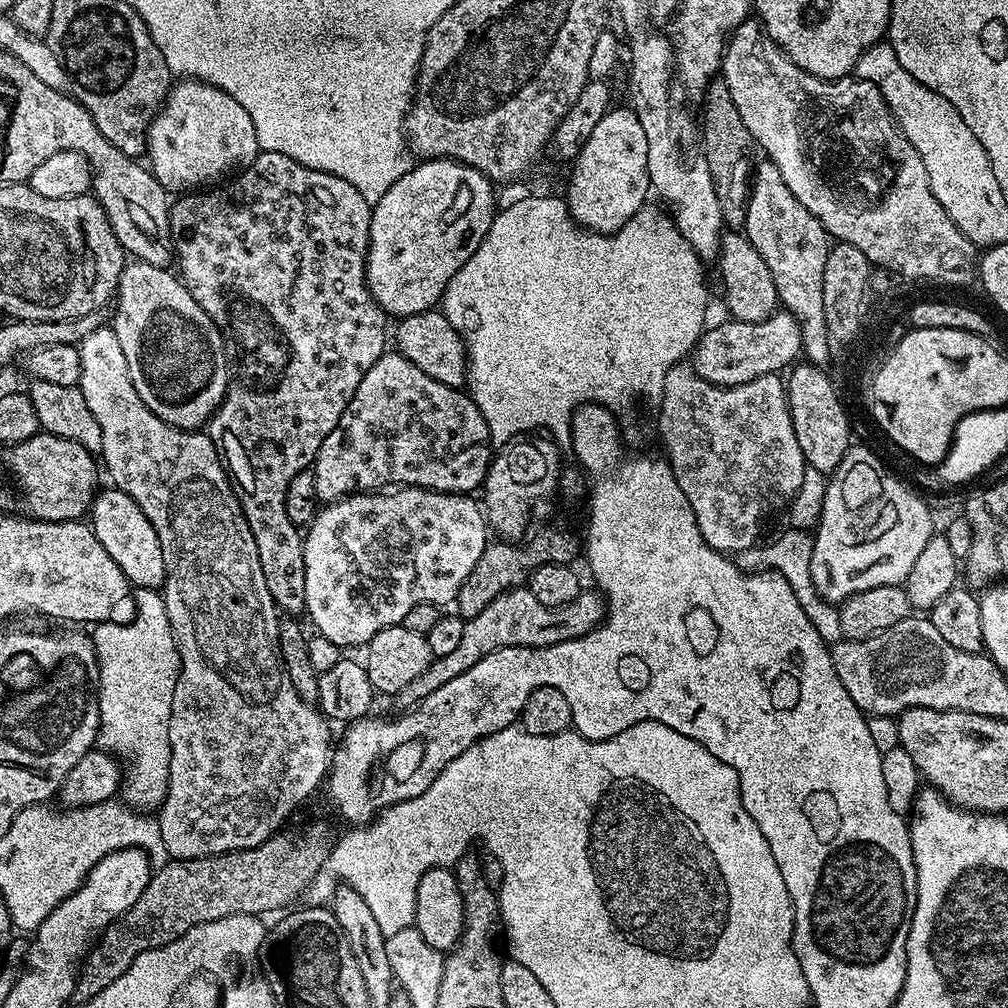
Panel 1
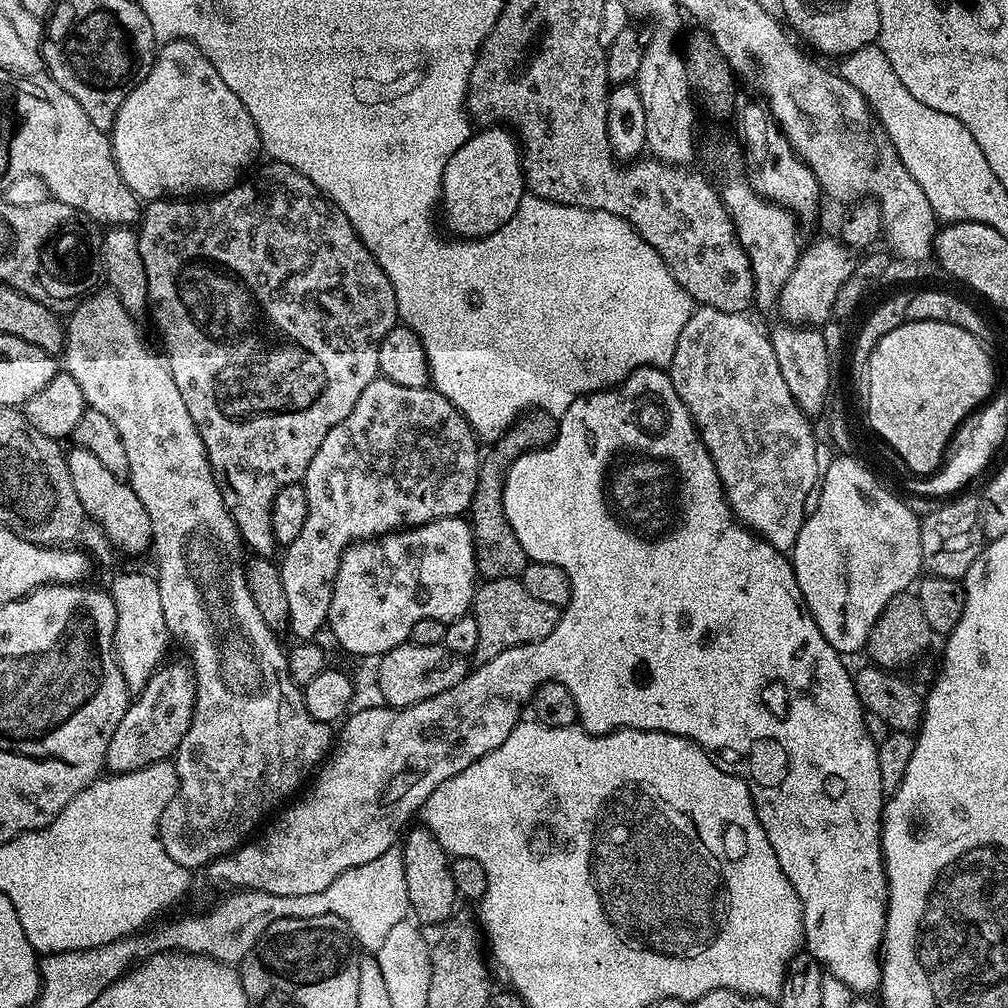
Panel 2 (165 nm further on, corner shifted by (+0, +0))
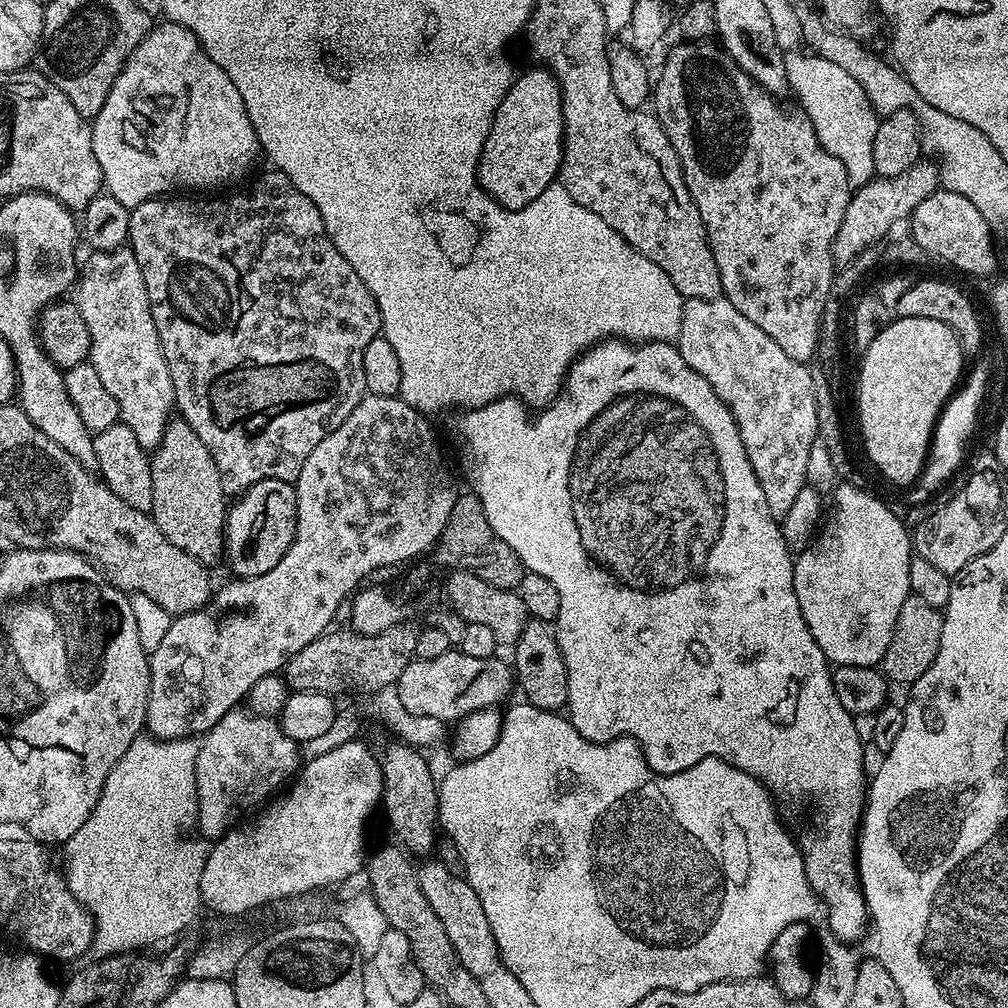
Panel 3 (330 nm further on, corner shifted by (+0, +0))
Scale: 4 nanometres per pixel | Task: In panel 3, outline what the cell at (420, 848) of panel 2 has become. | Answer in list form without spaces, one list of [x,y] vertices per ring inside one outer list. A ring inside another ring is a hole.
[[[393,742],[384,748],[384,756],[379,757],[380,769],[384,775],[384,795],[382,797],[382,813],[388,819],[395,839],[413,857],[424,858],[437,847],[438,813],[440,811],[440,789],[438,776],[423,760],[415,747],[403,742]],[[420,755],[420,756],[419,756]],[[400,840],[401,841],[400,841]],[[430,851],[431,852],[428,852]],[[428,852],[428,853],[427,853]],[[416,855],[416,856],[415,856]]]

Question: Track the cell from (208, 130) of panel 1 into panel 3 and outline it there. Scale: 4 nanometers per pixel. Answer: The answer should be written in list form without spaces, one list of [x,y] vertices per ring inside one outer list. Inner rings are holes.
[[[163,22],[149,31],[146,39],[124,63],[106,106],[91,121],[94,158],[98,158],[107,193],[128,209],[147,200],[174,194],[176,190],[212,190],[242,175],[261,155],[258,134],[246,114],[230,74],[206,54],[198,38],[186,26]]]

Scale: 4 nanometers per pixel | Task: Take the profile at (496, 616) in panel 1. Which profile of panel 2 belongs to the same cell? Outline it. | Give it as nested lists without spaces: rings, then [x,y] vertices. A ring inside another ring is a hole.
[[[498,578],[484,580],[475,589],[475,599],[470,612],[478,622],[478,646],[474,656],[477,661],[483,662],[498,658],[498,654],[502,654],[502,650],[507,648],[546,638],[546,634],[550,634],[550,630],[558,626],[561,609],[526,594],[526,586],[522,586],[518,578]]]

